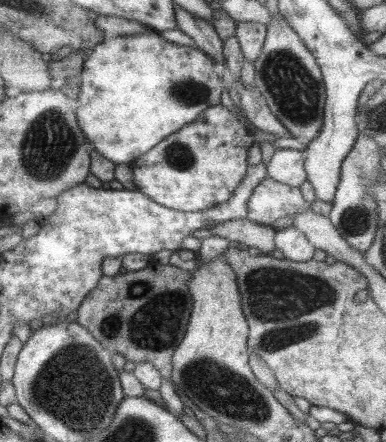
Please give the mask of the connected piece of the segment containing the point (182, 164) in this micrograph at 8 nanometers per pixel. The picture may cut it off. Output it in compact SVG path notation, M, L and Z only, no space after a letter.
M223 105L209 106L194 122L161 140L148 152L132 162L133 179L137 191L146 194L154 202L182 212L200 212L216 204L226 202L242 183L247 173L248 149L253 145L253 136L238 121L232 111Z

